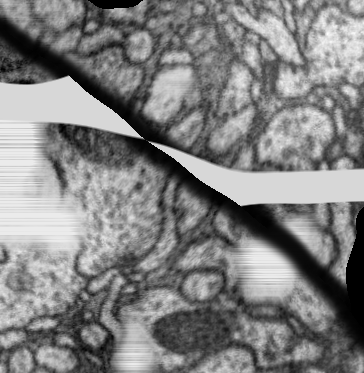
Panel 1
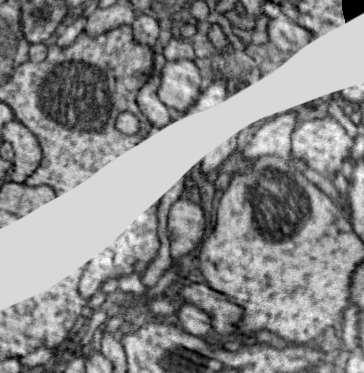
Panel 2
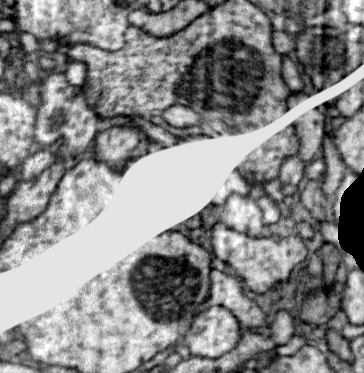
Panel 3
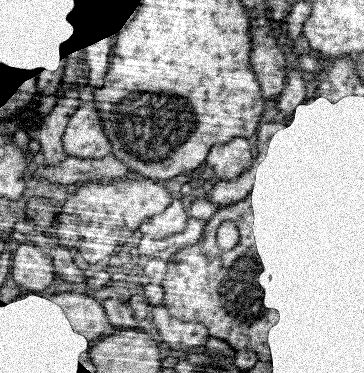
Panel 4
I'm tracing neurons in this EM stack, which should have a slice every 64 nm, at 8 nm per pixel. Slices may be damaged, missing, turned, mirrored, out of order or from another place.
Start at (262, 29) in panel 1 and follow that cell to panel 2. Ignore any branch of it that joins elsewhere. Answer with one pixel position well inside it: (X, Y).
(281, 31)

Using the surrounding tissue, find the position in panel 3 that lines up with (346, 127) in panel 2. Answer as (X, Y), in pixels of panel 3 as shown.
(222, 359)

